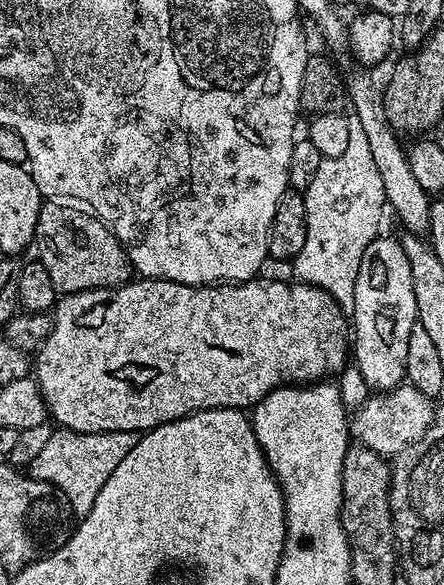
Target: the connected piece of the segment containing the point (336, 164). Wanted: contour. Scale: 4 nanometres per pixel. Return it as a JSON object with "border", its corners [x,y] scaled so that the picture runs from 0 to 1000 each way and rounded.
{"border":[[[793,190],[779,193],[779,258],[761,270],[732,270],[718,280],[707,309],[682,325],[691,357],[691,409],[655,448],[676,484],[727,494],[775,532],[793,532],[800,480],[827,421],[856,398],[858,373],[872,344],[863,304],[847,289],[818,209]]]}

